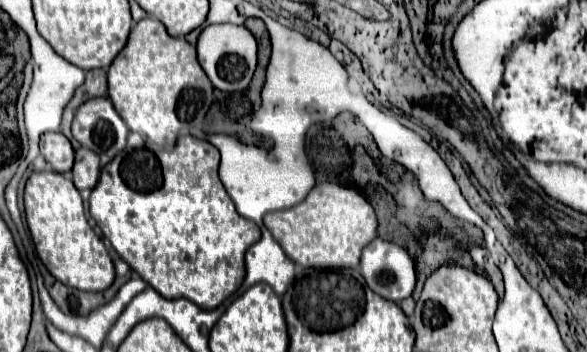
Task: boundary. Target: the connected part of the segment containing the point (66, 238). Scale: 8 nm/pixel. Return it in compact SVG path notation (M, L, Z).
M56 171L32 173L24 193L26 219L38 251L38 257L48 271L64 285L80 291L102 291L114 283L114 263L102 243L102 239L88 225L84 205L72 179Z

